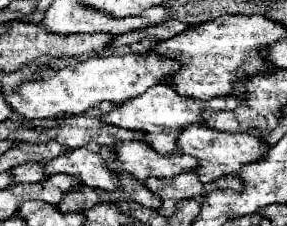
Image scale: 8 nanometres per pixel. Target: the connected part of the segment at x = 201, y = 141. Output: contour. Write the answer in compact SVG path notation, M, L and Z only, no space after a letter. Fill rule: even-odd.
M199 124L199 126L187 126L187 130L183 130L183 134L179 134L179 152L197 158L195 174L199 174L199 180L205 184L205 182L211 182L211 180L227 176L227 174L237 174L243 164L259 160L267 152L267 146L263 146L263 142L259 138L255 138L247 132L229 134L229 132L217 132L217 130L211 130L207 126Z

